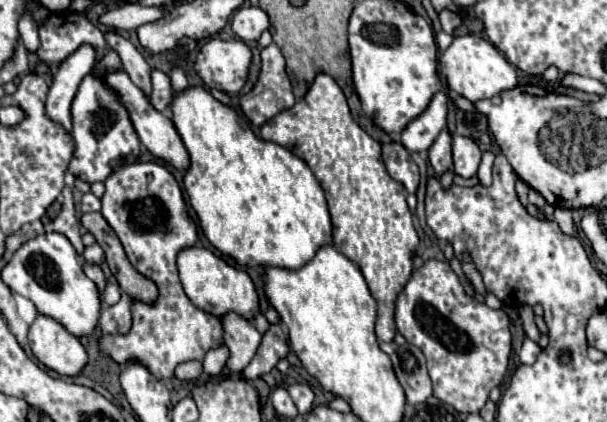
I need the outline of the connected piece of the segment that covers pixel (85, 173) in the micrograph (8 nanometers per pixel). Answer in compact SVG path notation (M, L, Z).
M110 49L102 57L102 61L94 67L94 71L84 77L84 81L80 83L78 93L72 101L72 123L74 123L72 139L74 139L76 151L68 165L68 171L86 183L106 181L106 177L112 173L114 161L120 161L126 155L130 155L130 157L140 155L140 141L130 123L126 109L116 99L116 95L102 83L102 79L96 77L96 71L108 71L108 69L120 69L120 67L122 65L120 65L118 53Z

